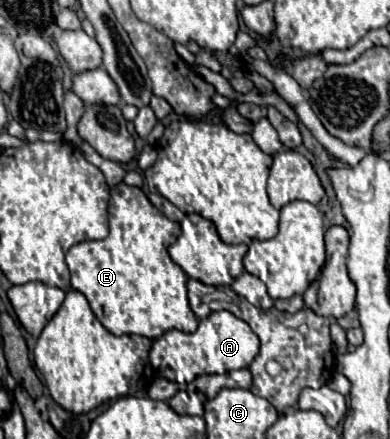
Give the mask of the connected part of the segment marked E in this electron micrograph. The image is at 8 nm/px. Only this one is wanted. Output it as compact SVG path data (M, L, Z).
M120 183L120 185L116 185L116 187L110 189L108 213L110 213L110 235L108 235L106 239L102 239L102 241L82 241L82 243L74 245L74 247L66 253L66 265L68 265L68 269L70 269L70 285L72 285L72 289L80 291L80 293L88 299L88 303L90 303L90 307L92 307L92 313L96 315L96 319L98 319L112 335L142 335L142 337L148 337L148 339L158 339L160 335L164 335L164 333L170 331L170 329L178 329L178 331L184 331L184 333L196 331L198 319L196 319L196 315L192 313L190 305L188 305L186 273L170 259L168 249L166 249L166 247L170 247L170 245L178 239L178 235L180 235L180 225L174 223L174 221L170 221L166 215L162 215L162 213L148 201L148 197L142 193L140 187L130 187L130 185L126 185L126 183Z

